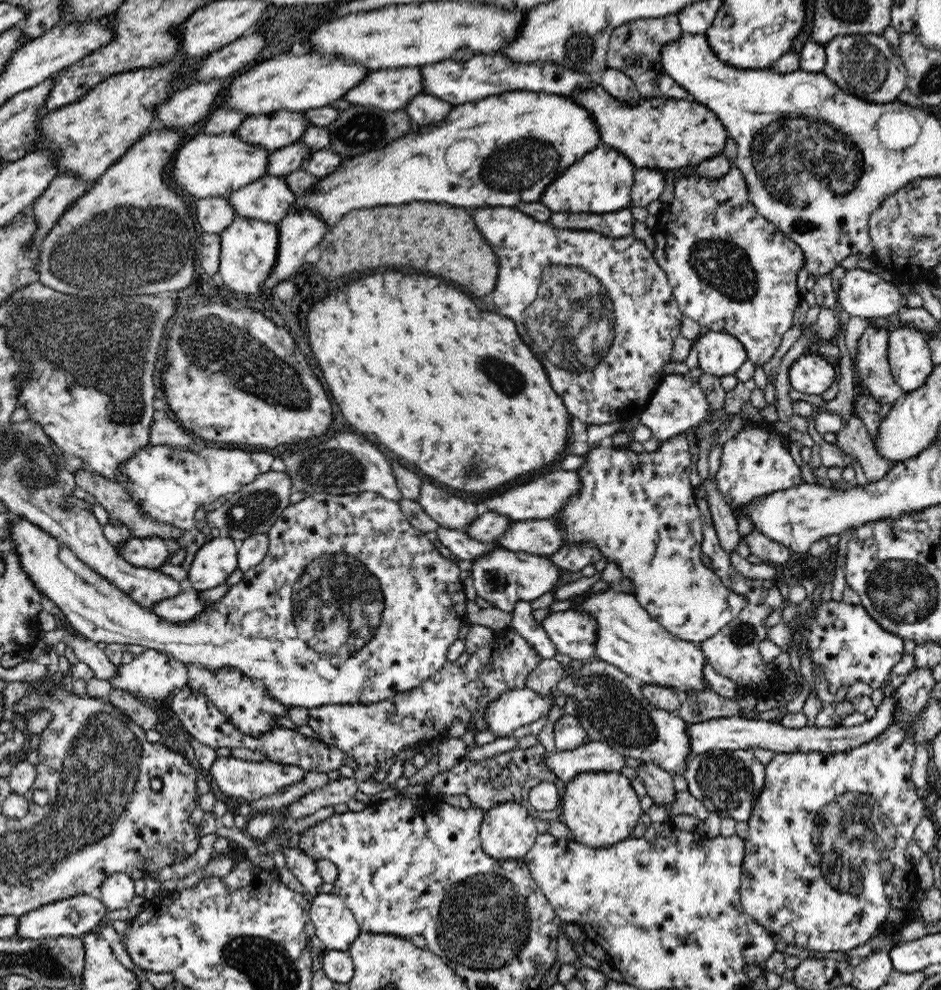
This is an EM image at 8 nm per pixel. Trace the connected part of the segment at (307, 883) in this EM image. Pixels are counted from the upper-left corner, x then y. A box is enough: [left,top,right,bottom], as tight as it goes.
[282,848,324,896]

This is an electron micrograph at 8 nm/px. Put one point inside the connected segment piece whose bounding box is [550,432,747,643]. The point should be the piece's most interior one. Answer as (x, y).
(639, 509)

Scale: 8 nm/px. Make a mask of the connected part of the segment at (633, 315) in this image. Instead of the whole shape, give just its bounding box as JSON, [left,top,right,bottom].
[472,207,683,424]

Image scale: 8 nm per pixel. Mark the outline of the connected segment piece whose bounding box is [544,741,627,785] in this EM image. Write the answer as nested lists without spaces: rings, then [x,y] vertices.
[[[588,741],[577,750],[545,753],[546,765],[567,785],[583,772],[619,772],[626,766],[627,757],[608,744]]]

